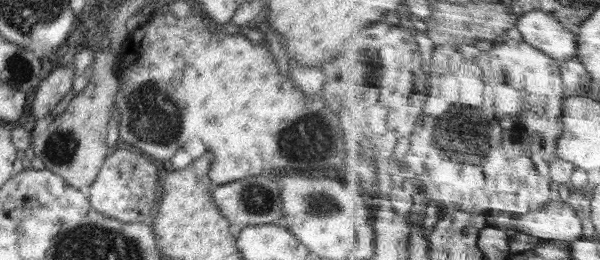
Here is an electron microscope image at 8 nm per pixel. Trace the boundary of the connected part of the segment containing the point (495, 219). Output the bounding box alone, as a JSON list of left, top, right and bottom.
[487,201,584,241]

